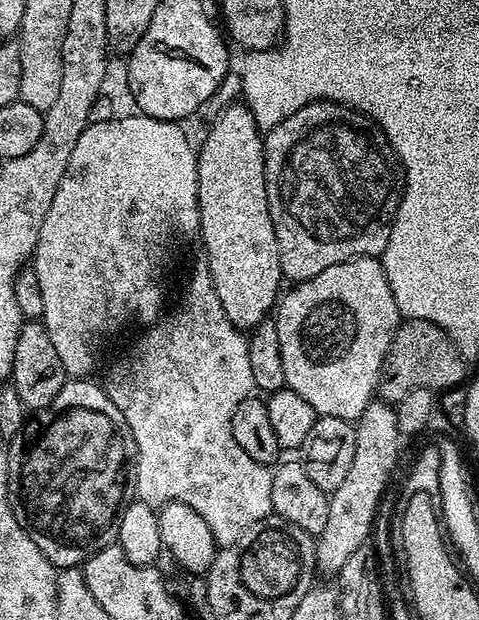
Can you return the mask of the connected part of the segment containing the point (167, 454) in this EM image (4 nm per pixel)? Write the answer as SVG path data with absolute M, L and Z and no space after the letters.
M198 264L198 267L190 274L190 279L186 282L186 291L182 294L182 303L178 310L174 310L170 315L159 317L153 324L145 327L146 334L142 334L134 342L134 347L127 352L126 358L118 362L106 374L104 389L106 395L124 412L124 420L128 420L128 428L136 440L138 449L138 472L136 475L136 498L139 502L146 502L149 506L161 508L169 502L183 502L188 504L188 508L196 508L200 516L212 528L212 536L219 547L230 546L240 536L244 536L246 529L260 520L264 520L272 512L272 470L270 466L262 466L236 440L232 437L232 412L236 412L236 404L240 400L251 397L255 393L256 387L252 380L252 364L248 360L248 338L243 331L228 320L228 312L224 312L224 304L220 304L220 296L216 296L216 288L212 284L210 269L205 264Z

